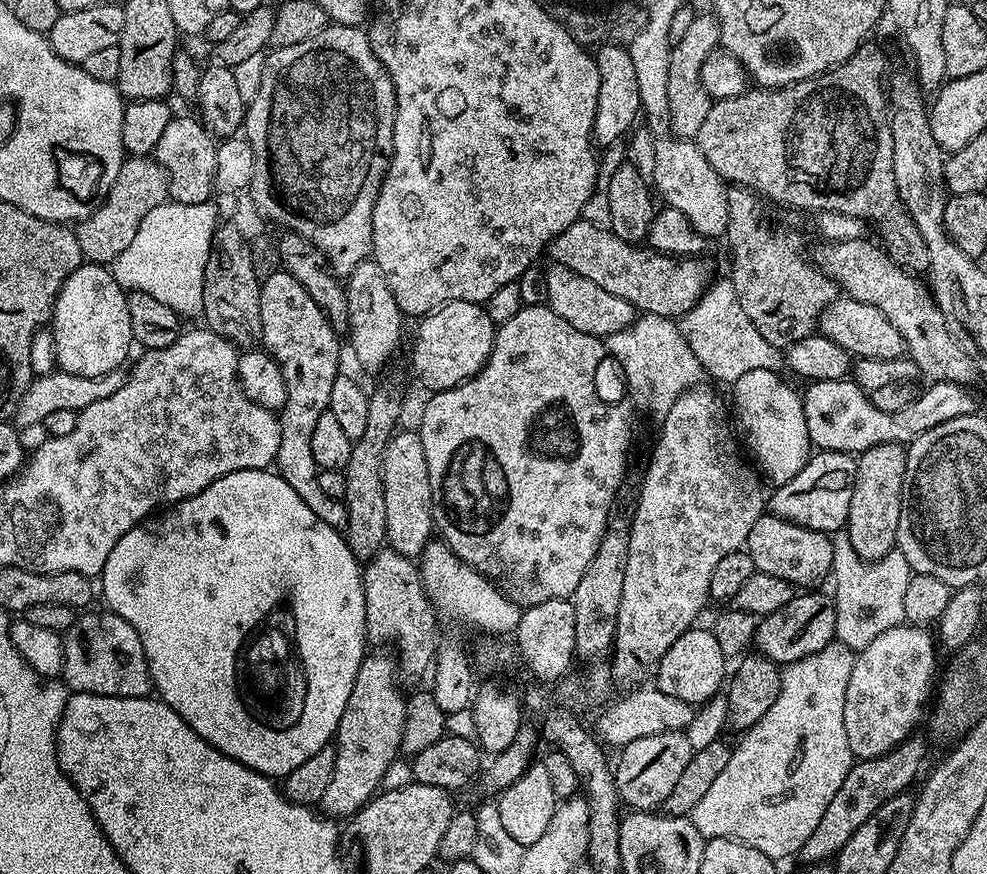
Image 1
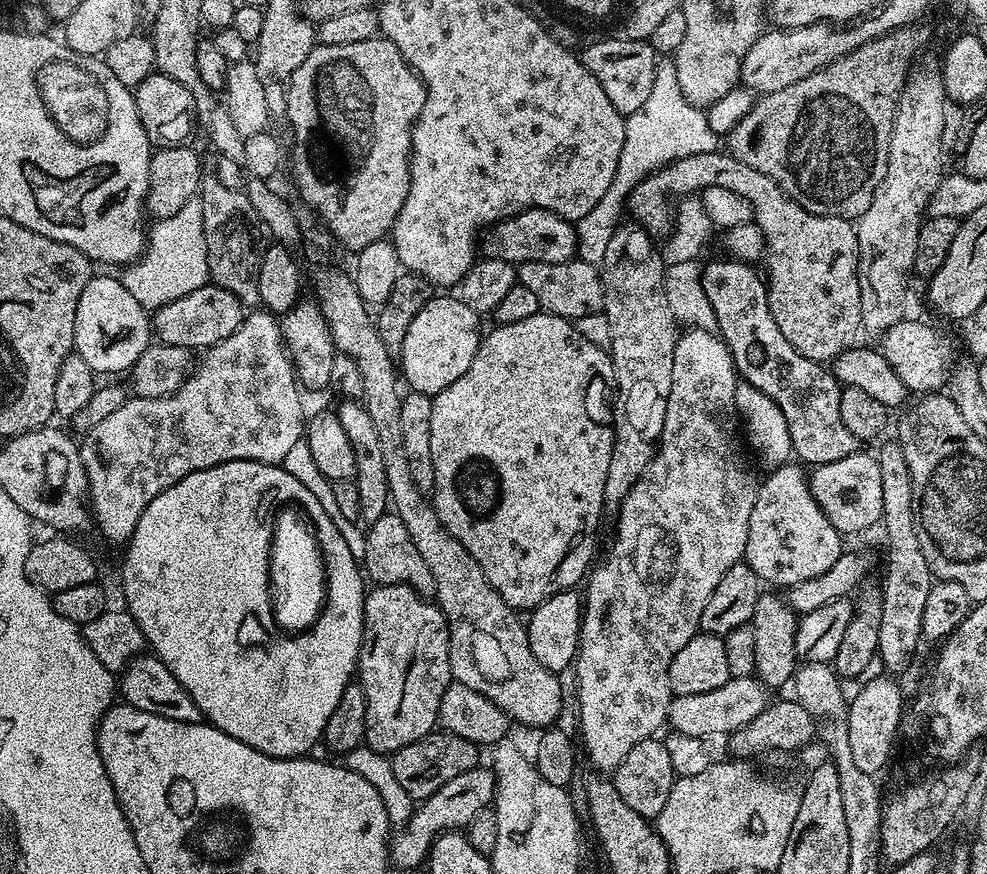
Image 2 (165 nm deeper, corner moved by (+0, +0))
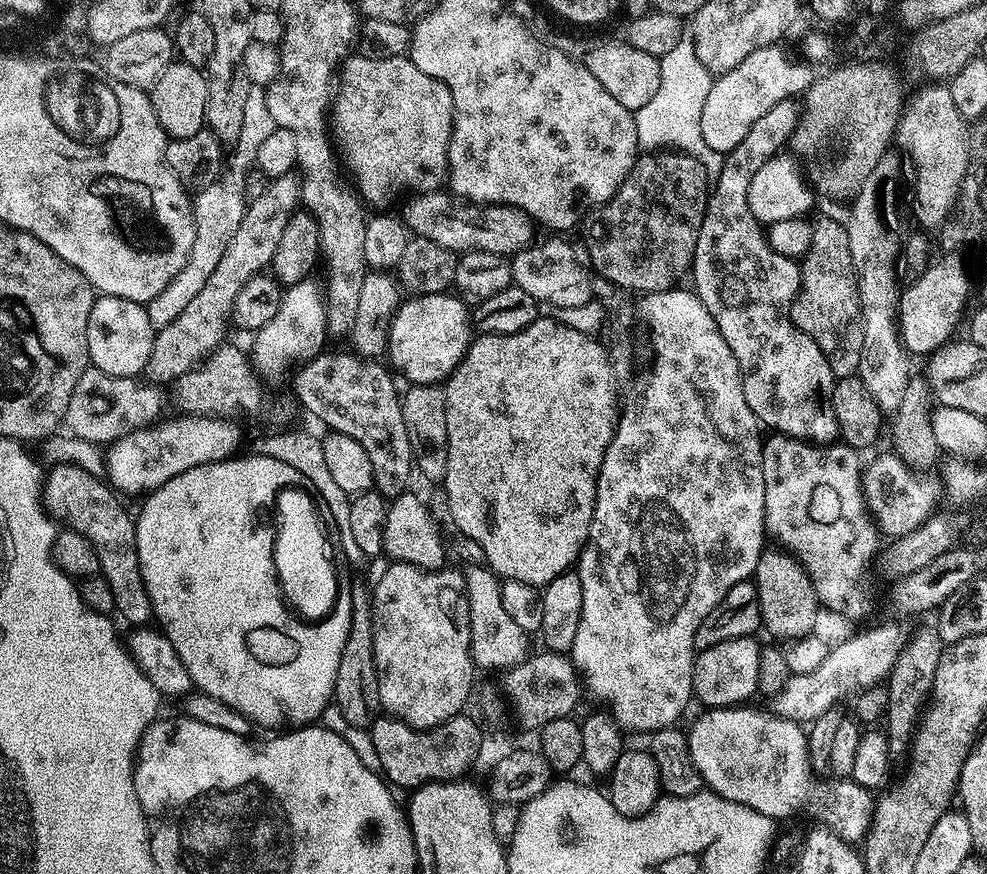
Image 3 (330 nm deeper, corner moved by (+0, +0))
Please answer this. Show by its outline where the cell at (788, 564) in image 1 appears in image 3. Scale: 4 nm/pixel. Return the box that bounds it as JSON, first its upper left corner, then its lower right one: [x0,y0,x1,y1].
[762,434,882,620]

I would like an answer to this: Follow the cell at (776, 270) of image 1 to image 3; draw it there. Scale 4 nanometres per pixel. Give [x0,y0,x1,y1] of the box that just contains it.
[790,220,864,377]

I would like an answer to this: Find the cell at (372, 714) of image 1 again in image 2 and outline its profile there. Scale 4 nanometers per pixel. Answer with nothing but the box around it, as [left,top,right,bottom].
[358,584,453,754]

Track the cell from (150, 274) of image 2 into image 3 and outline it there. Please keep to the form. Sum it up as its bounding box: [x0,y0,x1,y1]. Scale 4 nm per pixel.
[146,86,275,330]

